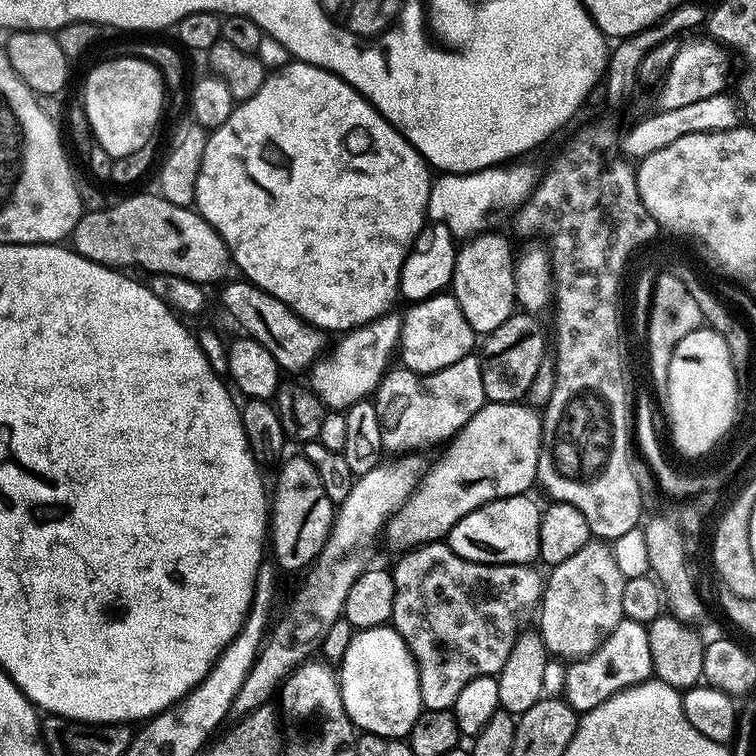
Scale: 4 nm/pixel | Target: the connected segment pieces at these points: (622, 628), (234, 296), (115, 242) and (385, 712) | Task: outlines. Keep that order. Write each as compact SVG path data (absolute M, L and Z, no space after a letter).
M625 618L618 627L612 629L612 633L600 643L595 652L582 660L571 661L567 668L563 699L577 714L594 710L594 706L606 702L606 698L618 694L624 688L633 688L635 684L641 684L653 675L648 629L645 625Z
M243 278L235 279L232 281L229 279L220 292L220 300L224 303L225 310L248 331L245 333L251 339L262 342L262 346L266 346L266 350L274 354L278 366L285 373L300 372L303 368L304 371L311 369L325 347L323 346L325 333L306 323L301 316L294 314L282 302L278 302L278 298L266 294L266 290L262 290L257 284Z
M159 194L128 196L113 208L85 211L71 234L70 244L82 258L105 264L107 268L132 270L128 268L137 264L148 274L174 274L201 286L223 281L224 271L230 268L228 247L200 213L174 206L174 202L166 202Z
M383 626L372 629L362 629L355 631L350 638L350 644L346 646L345 656L338 663L338 679L340 681L340 693L342 694L342 706L346 706L346 714L351 718L353 724L361 733L369 732L370 734L378 734L379 736L394 736L397 738L407 737L412 731L414 722L420 717L422 705L420 703L420 672L416 669L416 660L412 657L412 652L408 648L406 641L398 635L395 628L391 626Z

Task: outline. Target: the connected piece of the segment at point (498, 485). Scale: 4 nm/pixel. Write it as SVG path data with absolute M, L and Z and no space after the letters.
M486 402L480 407L478 414L474 414L474 418L470 418L470 422L462 426L462 430L447 443L445 448L448 449L437 460L436 465L433 468L431 465L425 471L419 487L392 518L390 532L396 535L398 543L419 546L443 541L450 529L466 514L498 498L525 495L529 491L528 487L537 483L536 471L544 421L535 407L525 407L518 409L517 412L508 412L510 408L507 404Z

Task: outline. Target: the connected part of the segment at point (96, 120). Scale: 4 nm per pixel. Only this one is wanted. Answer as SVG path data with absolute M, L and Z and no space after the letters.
M125 54L90 69L84 80L84 116L96 135L95 143L113 158L141 149L156 136L164 96L164 79L158 69L134 55Z

